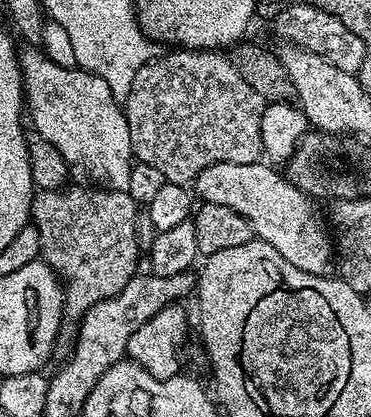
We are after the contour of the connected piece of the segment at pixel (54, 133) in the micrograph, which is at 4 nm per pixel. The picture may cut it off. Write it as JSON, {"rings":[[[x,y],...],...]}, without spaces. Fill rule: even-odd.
{"rings":[[[26,46],[23,49],[18,52],[18,66],[22,77],[24,104],[28,109],[28,120],[29,123],[30,120],[34,123],[33,131],[40,138],[44,138],[44,142],[52,142],[52,146],[60,150],[60,158],[64,158],[71,177],[79,176],[82,179],[79,181],[103,190],[126,192],[134,151],[126,113],[119,97],[114,96],[104,79],[87,72],[82,67],[78,66],[67,71],[64,66],[52,62],[41,47]]]}

